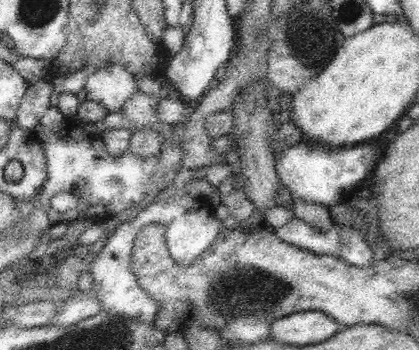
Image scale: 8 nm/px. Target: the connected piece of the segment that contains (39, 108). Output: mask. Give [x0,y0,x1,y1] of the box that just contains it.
[17,79,54,132]

